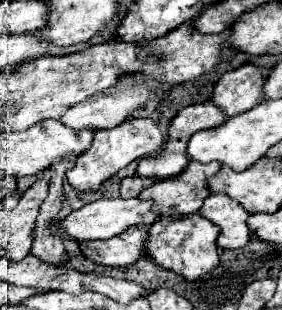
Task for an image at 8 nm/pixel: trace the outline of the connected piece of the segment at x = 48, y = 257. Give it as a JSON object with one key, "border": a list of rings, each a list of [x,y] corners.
{"border":[[[69,156],[69,160],[59,160],[57,164],[49,166],[51,182],[49,182],[49,194],[45,202],[41,204],[39,216],[37,216],[37,228],[35,228],[35,242],[31,248],[31,254],[47,264],[63,264],[69,260],[69,254],[63,246],[61,236],[55,234],[53,222],[61,210],[63,204],[63,178],[65,172],[71,170],[77,156]]]}

